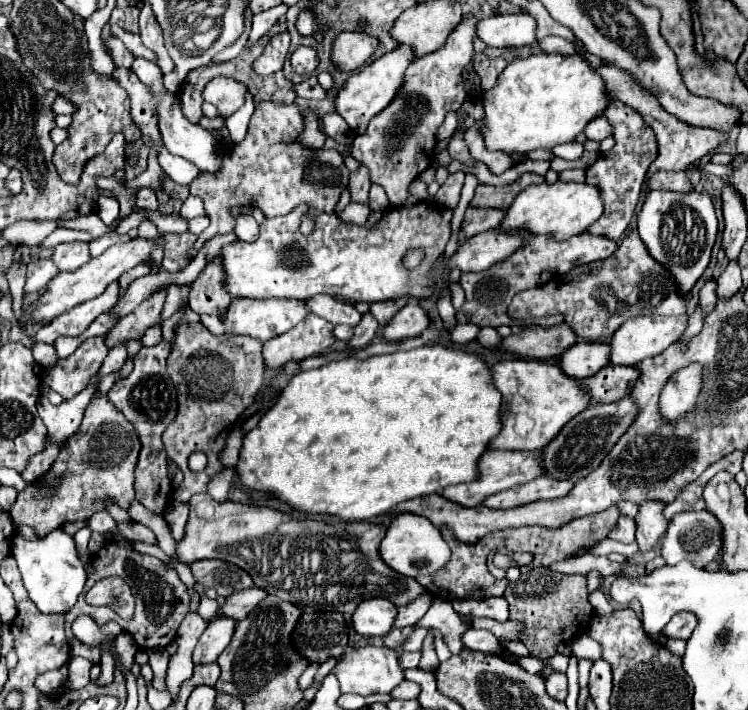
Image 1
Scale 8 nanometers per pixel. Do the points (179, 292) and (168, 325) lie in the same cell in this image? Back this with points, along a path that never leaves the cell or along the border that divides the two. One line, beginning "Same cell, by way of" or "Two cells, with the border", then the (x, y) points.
Two cells, with the border (161, 321), (171, 318), (178, 311), (182, 310), (185, 304), (187, 304)

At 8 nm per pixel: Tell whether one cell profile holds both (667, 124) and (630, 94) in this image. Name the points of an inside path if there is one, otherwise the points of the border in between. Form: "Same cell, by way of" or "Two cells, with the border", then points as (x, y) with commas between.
Same cell, by way of (665, 122)

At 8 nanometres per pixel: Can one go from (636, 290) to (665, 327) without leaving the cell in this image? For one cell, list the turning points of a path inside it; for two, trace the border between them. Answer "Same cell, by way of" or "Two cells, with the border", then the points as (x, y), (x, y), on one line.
Two cells, with the border (608, 341), (627, 319), (633, 317), (655, 317), (655, 315), (682, 317), (684, 314), (687, 314)

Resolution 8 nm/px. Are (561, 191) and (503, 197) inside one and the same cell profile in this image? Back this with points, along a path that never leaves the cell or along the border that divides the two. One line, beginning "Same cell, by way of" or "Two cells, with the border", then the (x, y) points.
Two cells, with the border (506, 210), (512, 205), (512, 202), (514, 202), (516, 196), (522, 190), (525, 190), (528, 186), (545, 182)

